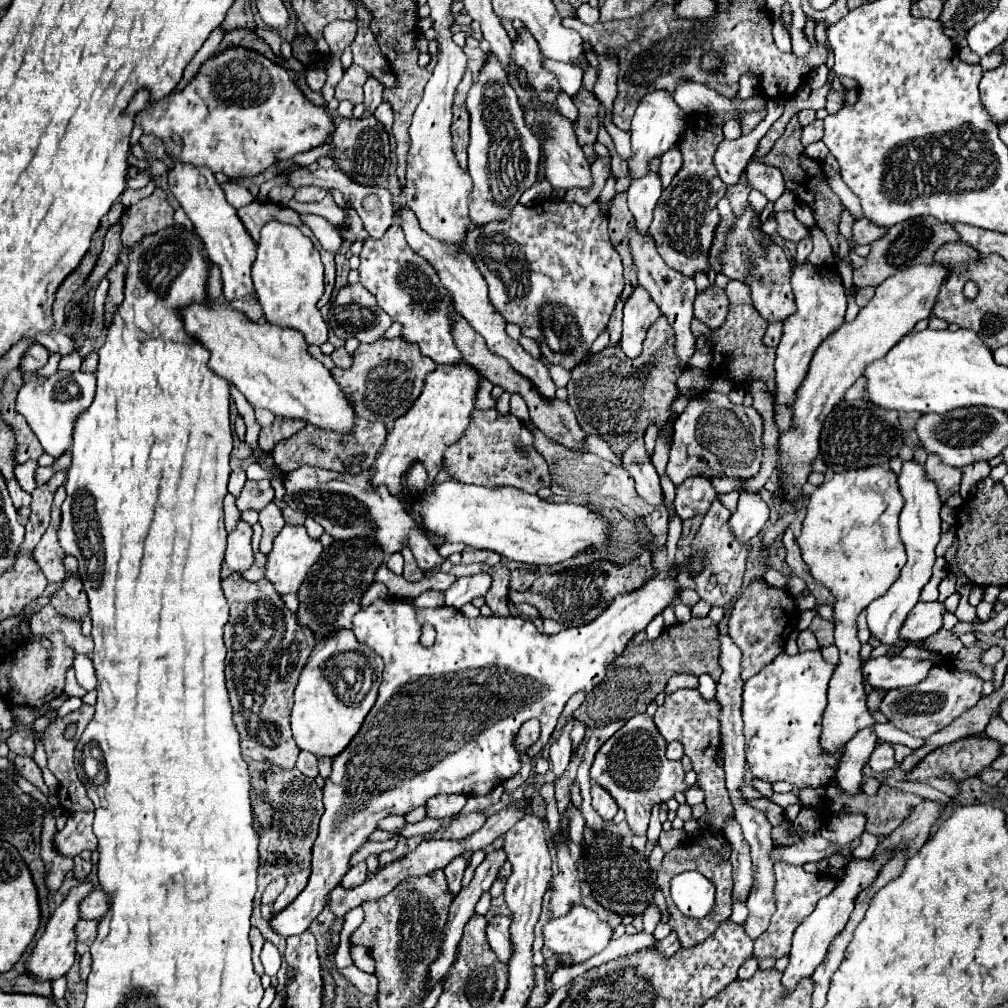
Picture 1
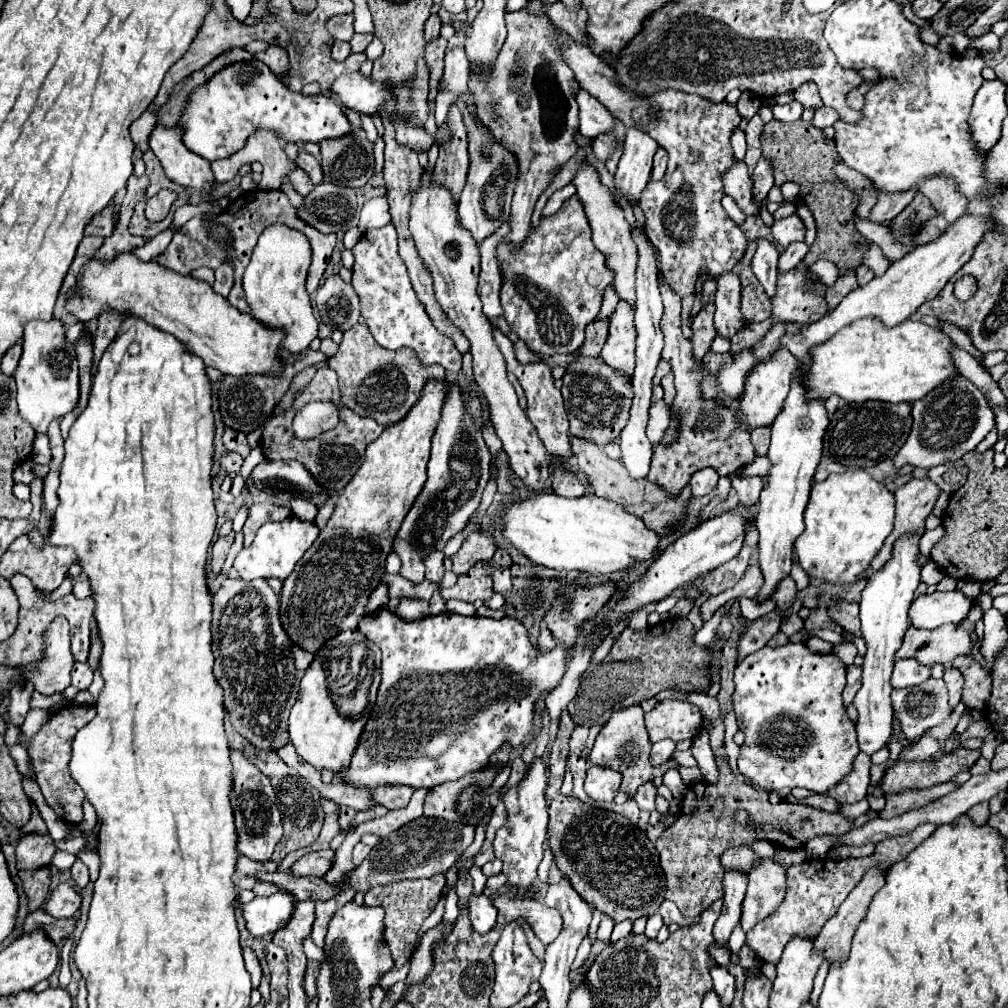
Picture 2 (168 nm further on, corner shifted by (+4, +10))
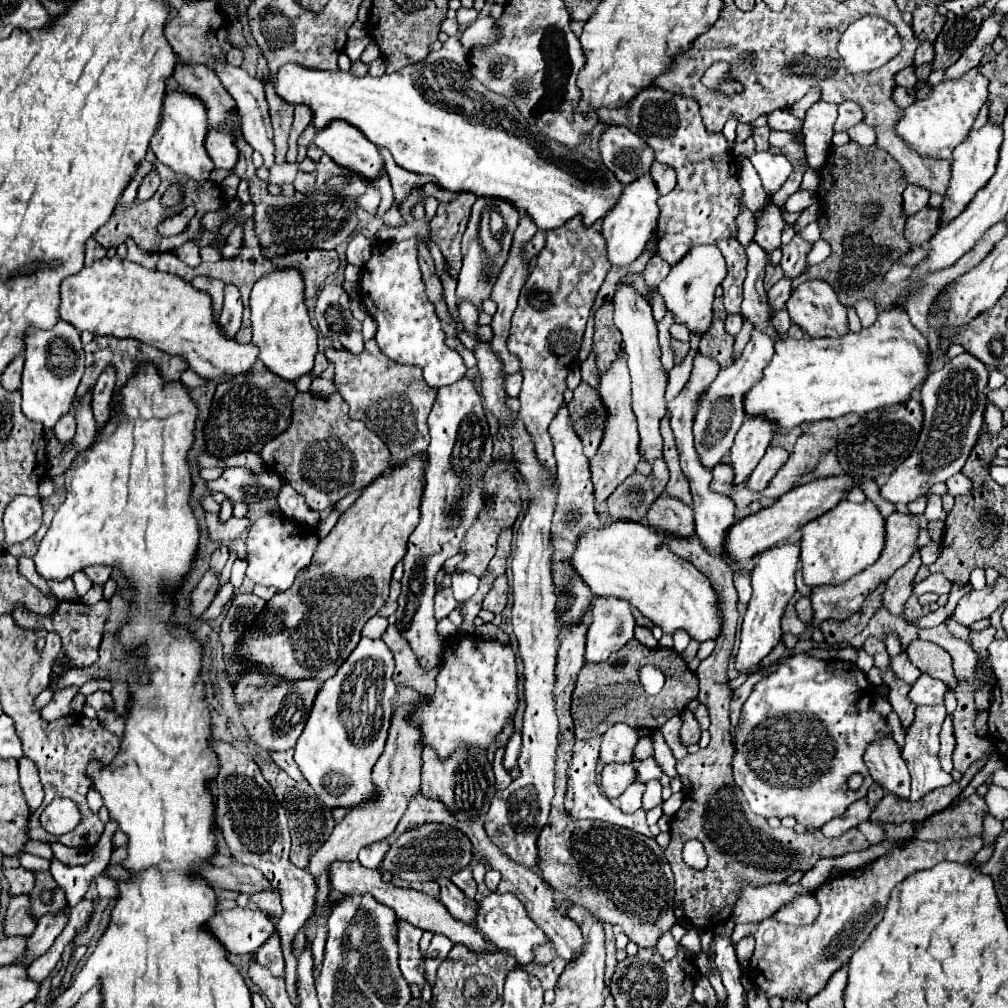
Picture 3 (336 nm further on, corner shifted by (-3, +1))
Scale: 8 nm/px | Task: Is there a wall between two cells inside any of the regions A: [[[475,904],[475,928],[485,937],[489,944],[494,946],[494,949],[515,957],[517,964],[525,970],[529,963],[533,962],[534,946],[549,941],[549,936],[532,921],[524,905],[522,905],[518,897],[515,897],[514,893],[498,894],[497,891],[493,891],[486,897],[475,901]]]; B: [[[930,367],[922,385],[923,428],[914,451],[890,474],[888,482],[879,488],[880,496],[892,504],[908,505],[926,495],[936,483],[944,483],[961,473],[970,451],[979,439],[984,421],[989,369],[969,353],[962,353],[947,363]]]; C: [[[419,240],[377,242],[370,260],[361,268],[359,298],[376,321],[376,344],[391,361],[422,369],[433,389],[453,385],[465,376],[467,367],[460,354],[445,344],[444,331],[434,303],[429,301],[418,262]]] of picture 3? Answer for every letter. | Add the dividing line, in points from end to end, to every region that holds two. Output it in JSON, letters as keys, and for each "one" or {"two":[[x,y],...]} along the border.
{"A":"one","B":"one","C":"one"}

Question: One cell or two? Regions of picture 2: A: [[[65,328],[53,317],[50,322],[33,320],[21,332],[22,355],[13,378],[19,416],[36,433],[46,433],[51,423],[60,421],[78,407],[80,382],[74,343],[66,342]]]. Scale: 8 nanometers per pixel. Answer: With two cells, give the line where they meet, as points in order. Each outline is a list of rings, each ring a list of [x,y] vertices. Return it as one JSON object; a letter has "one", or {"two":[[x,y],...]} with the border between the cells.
{"A":"one"}

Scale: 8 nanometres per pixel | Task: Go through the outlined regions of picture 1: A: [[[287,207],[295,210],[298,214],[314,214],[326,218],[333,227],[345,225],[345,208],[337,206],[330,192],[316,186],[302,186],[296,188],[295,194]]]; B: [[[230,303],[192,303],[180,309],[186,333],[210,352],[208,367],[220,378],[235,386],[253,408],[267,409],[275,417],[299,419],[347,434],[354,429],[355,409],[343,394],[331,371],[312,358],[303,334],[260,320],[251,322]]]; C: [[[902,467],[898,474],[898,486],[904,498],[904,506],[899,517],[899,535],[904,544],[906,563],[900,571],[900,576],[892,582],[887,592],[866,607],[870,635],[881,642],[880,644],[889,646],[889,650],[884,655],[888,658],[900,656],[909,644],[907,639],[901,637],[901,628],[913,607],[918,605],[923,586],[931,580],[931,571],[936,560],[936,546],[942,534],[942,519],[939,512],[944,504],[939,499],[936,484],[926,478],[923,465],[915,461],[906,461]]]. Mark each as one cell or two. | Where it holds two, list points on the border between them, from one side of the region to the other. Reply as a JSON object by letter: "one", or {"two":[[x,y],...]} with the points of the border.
{"A":{"two":[[327,192],[319,201],[302,202],[293,198]]},"B":"one","C":"one"}

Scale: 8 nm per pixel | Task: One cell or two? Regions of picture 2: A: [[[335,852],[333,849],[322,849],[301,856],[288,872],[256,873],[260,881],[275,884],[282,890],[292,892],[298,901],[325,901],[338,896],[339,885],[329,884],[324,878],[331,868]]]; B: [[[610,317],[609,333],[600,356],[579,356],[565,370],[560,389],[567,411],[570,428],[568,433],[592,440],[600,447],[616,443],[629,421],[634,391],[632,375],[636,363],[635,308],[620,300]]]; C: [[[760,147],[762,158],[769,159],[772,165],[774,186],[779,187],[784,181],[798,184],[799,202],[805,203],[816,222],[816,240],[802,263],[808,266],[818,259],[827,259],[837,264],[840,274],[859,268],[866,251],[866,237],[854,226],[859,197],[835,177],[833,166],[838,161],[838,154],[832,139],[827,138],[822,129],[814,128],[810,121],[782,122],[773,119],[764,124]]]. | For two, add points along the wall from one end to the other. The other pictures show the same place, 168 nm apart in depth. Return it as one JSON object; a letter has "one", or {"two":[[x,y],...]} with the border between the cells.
{"A":{"two":[[288,870],[293,875],[316,875],[323,877]]},"B":{"two":[[599,358],[602,358],[616,371],[631,376]]},"C":"one"}

